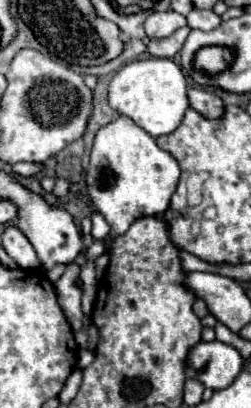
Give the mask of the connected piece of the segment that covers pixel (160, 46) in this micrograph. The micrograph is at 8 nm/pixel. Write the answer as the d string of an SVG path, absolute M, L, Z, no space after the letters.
M184 26L184 28L180 28L180 30L176 30L172 36L168 36L168 38L160 38L160 40L150 40L150 44L148 44L148 52L152 54L152 56L156 56L156 58L172 58L176 52L180 52L182 50L182 46L184 46L184 40L186 40L186 36L190 34L190 28L188 26Z

